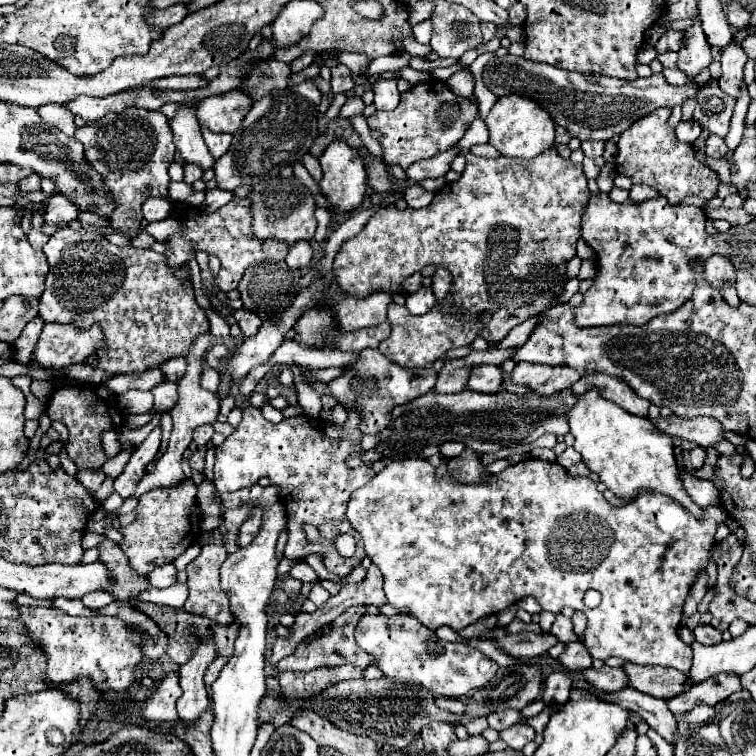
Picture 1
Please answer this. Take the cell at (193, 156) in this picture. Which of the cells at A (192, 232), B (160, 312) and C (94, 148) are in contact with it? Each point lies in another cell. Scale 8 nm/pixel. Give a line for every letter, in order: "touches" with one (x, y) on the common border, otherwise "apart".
A: apart
B: apart
C: touches (172, 139)

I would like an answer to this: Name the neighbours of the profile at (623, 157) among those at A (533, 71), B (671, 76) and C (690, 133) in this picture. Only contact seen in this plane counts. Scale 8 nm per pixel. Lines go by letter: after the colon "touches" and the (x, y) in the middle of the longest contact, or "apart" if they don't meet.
A: touches (646, 115)
B: apart
C: touches (678, 140)

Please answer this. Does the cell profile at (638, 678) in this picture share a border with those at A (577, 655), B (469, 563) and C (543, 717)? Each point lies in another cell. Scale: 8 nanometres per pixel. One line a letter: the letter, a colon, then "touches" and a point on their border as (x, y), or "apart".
A: apart
B: touches (645, 665)
C: apart

